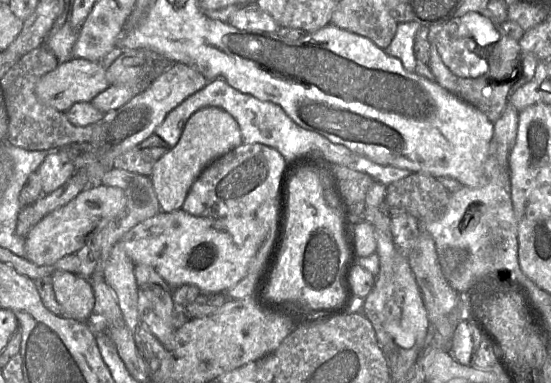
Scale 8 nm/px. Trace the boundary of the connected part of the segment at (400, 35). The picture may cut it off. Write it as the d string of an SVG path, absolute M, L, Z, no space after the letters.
M416 22L398 23L392 42L383 49L389 56L401 60L408 72L415 71L417 59L414 54L414 38L420 26Z

